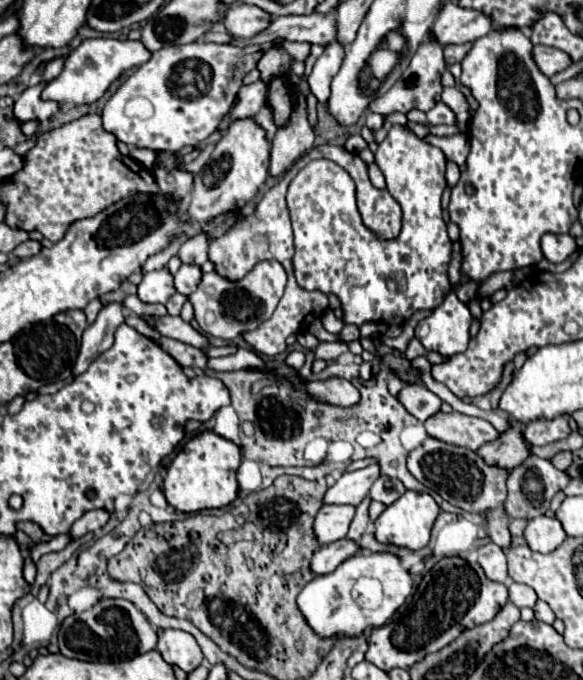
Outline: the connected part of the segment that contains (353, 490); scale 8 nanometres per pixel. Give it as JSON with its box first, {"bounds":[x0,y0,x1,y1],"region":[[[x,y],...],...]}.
{"bounds":[324,465,380,505],"region":[[[368,465],[366,469],[358,469],[352,473],[344,473],[324,495],[324,503],[336,505],[358,505],[362,499],[368,497],[372,483],[378,479],[380,469],[378,465]]]}

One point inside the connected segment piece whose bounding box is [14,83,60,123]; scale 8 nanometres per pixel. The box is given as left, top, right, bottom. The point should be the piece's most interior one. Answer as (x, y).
(29, 106)

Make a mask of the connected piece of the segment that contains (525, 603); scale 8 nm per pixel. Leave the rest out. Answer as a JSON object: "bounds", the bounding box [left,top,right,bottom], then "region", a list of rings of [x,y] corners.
{"bounds":[508,583,538,607],"region":[[[510,583],[508,593],[510,593],[510,601],[516,607],[534,607],[538,601],[538,595],[534,593],[534,589],[522,583]]]}

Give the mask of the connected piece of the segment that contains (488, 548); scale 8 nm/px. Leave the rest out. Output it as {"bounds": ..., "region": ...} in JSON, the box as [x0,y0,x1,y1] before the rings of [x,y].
{"bounds":[478,543,508,583],"region":[[[486,543],[478,549],[478,563],[484,569],[486,577],[492,581],[504,583],[508,579],[508,567],[506,567],[506,555],[496,543]]]}

